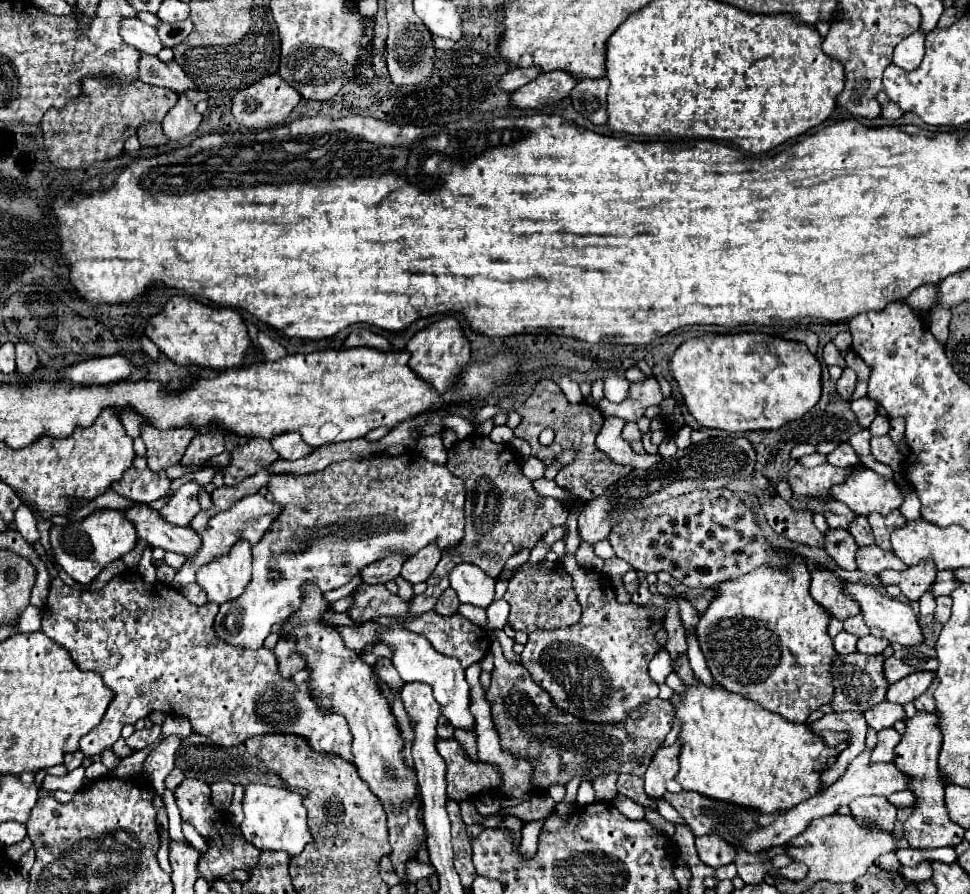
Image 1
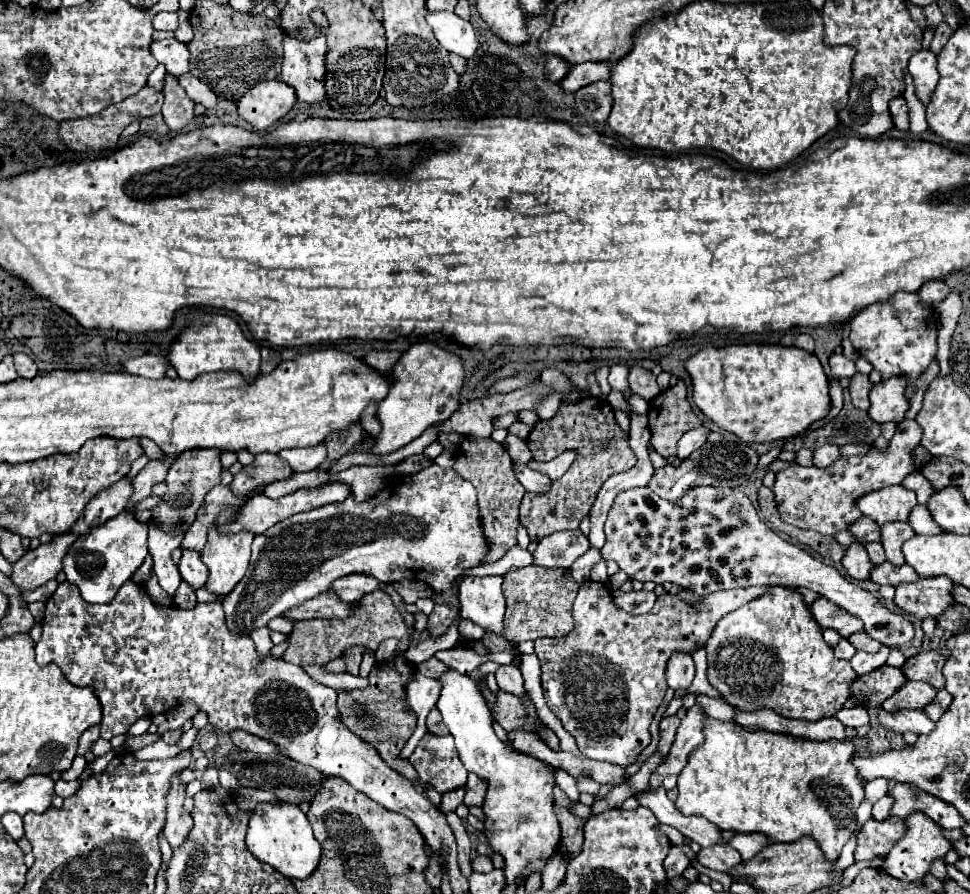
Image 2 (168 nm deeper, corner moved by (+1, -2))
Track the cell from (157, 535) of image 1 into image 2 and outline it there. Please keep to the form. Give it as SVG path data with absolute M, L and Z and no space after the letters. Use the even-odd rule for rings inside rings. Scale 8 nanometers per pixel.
M182 550L182 558L180 558L180 574L182 574L182 580L192 588L192 590L198 590L198 588L204 588L206 582L208 582L208 568L206 564L200 560L200 554L196 552L188 552L188 550Z

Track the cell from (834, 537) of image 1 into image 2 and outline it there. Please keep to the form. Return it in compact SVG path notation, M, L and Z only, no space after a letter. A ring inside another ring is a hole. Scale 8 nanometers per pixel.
M852 544L850 548L846 548L842 566L846 568L848 576L854 580L868 580L870 578L870 570L874 568L874 564L868 558L868 552L864 550L862 544Z

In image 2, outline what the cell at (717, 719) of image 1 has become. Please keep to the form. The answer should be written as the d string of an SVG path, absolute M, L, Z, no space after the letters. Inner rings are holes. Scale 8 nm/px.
M706 718L704 736L704 746L692 752L692 758L678 776L680 794L676 808L682 814L702 816L708 822L714 822L722 832L760 832L768 838L770 844L796 842L804 836L810 836L818 842L828 862L838 860L844 844L856 832L856 810L864 800L864 784L860 782L852 762L848 762L852 752L856 752L850 740L810 742L804 738L772 734L766 730L748 734L742 732L734 722L718 722L714 718Z

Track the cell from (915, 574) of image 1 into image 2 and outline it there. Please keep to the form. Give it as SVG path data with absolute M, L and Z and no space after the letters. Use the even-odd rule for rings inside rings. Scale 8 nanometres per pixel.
M920 578L918 582L898 586L894 604L920 620L938 618L954 604L952 588L954 582L948 582L948 578Z

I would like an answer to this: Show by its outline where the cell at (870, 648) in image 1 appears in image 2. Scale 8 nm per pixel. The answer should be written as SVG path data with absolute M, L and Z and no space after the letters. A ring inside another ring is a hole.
M882 646L880 652L876 652L876 654L856 652L856 656L850 660L852 662L852 668L856 670L858 676L864 676L864 674L868 674L868 672L884 666L886 664L886 658L888 658L888 652L890 652L888 646Z

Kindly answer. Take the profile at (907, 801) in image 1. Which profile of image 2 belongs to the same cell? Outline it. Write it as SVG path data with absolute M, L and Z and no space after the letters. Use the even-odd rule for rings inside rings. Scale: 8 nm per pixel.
M886 794L884 798L880 798L880 800L874 804L874 808L872 808L872 818L874 818L874 820L884 820L884 818L888 818L890 806L892 806L892 798Z

